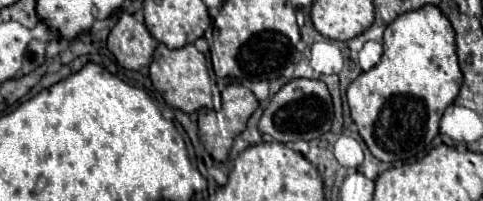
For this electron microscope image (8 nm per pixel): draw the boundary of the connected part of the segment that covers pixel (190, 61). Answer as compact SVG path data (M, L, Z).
M159 44L151 62L151 82L171 108L179 108L187 114L199 108L219 111L222 107L221 92L210 78L207 60L193 44L187 44L179 50L169 50L165 44Z

